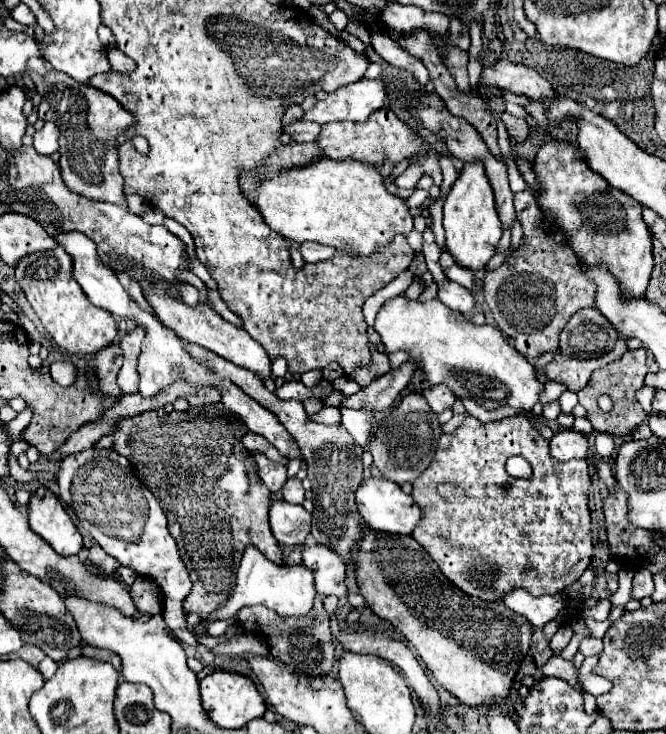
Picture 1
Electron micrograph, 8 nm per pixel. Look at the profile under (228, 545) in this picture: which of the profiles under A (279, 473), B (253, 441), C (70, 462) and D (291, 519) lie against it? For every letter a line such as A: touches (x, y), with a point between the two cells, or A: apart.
A: touches (259, 475)
B: touches (244, 445)
C: touches (166, 519)
D: touches (270, 526)

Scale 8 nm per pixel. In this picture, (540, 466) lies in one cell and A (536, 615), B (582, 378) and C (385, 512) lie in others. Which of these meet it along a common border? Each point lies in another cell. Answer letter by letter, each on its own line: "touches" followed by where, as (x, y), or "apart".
A: touches (529, 593)
B: apart
C: touches (420, 512)

